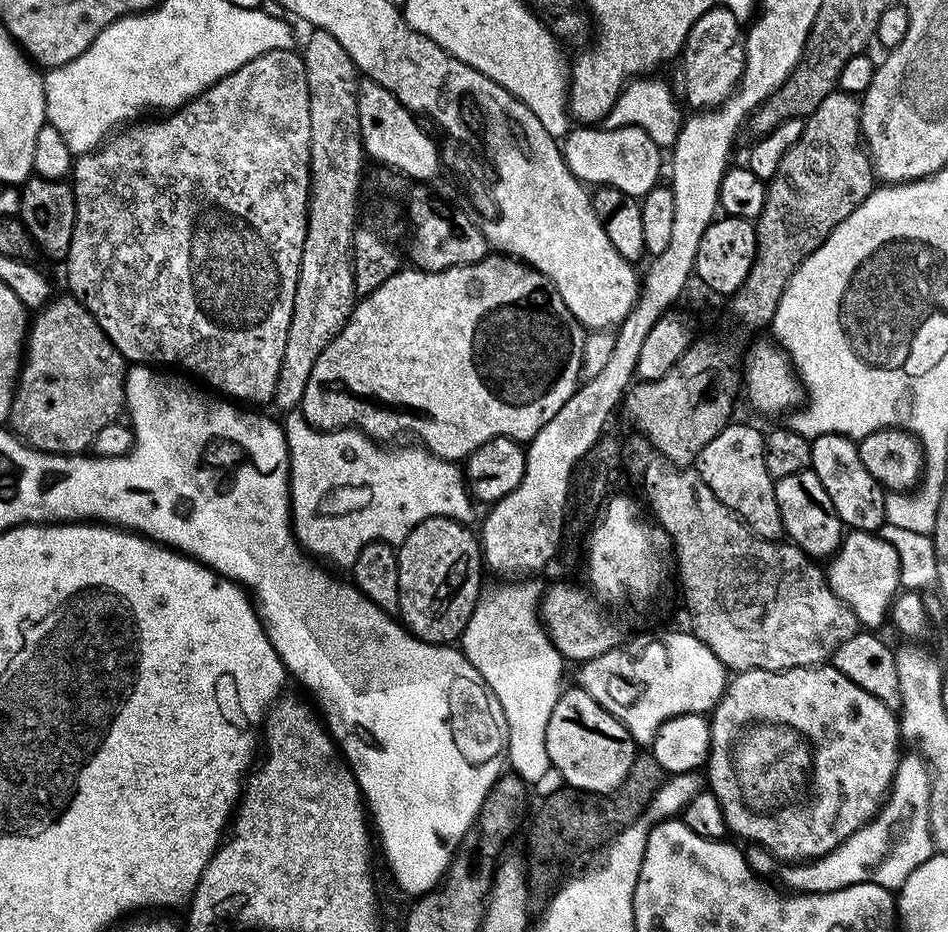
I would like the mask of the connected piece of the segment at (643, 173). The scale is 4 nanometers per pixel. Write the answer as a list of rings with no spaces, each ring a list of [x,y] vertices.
[[[596,126],[576,127],[573,127],[563,139],[562,151],[569,170],[580,179],[581,183],[590,186],[602,185],[603,187],[616,188],[637,198],[642,198],[657,185],[662,166],[662,150],[640,127],[609,128],[606,126],[602,130],[596,129],[599,128]]]

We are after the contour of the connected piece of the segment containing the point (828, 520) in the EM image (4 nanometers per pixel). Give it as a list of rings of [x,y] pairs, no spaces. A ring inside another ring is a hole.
[[[810,470],[790,474],[790,478],[775,481],[774,487],[787,539],[802,549],[807,556],[835,556],[842,539],[842,525],[834,510],[834,502],[830,502],[830,494],[826,494],[826,486],[818,482],[818,474]]]

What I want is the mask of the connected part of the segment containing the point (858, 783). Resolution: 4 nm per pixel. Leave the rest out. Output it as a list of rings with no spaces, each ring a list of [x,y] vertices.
[[[831,666],[791,668],[785,672],[746,670],[735,673],[729,679],[722,698],[710,713],[710,750],[706,765],[706,784],[722,806],[722,814],[731,835],[741,836],[744,840],[753,840],[754,843],[769,848],[780,860],[811,862],[846,842],[850,834],[870,823],[876,813],[883,808],[884,801],[892,790],[892,779],[896,777],[896,769],[901,763],[900,744],[902,745],[902,737],[897,713],[887,708],[874,694],[862,690],[862,686],[850,682],[850,678],[846,678],[846,674],[842,674],[836,668]]]

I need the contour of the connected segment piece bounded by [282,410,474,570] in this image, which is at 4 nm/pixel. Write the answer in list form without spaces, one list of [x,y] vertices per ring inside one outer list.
[[[293,410],[287,413],[287,415],[283,417],[282,427],[284,435],[288,437],[288,457],[290,458],[288,479],[290,481],[290,491],[292,493],[292,527],[297,540],[300,541],[300,547],[313,557],[319,558],[321,561],[329,560],[329,562],[324,561],[329,565],[337,564],[338,567],[344,568],[344,570],[351,569],[352,563],[358,558],[358,554],[362,554],[362,546],[366,546],[371,540],[380,540],[383,544],[398,546],[404,541],[406,534],[410,534],[410,530],[414,530],[414,526],[418,526],[418,522],[422,522],[426,518],[445,516],[451,520],[459,520],[461,522],[471,521],[470,518],[472,516],[474,501],[469,493],[467,483],[464,479],[464,473],[459,463],[451,460],[442,460],[439,456],[436,456],[423,446],[417,446],[417,448],[392,448],[396,446],[381,446],[377,441],[373,440],[371,436],[368,436],[364,432],[358,432],[355,428],[321,430],[314,427],[310,422],[306,422],[303,412],[299,410]]]

